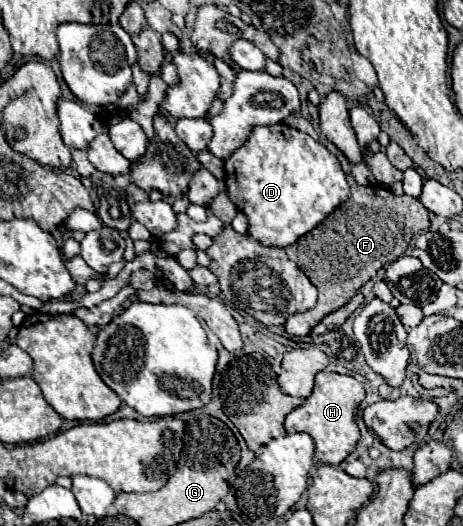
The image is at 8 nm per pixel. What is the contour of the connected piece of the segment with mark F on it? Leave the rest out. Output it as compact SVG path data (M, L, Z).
M350 174L350 198L340 204L324 222L286 248L286 254L318 288L318 302L308 312L288 316L284 328L290 336L306 336L326 314L342 308L380 268L400 258L412 236L430 228L428 210L412 196L396 196L388 188L362 186Z

